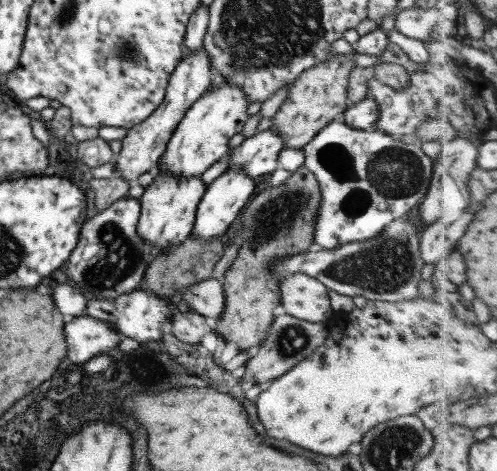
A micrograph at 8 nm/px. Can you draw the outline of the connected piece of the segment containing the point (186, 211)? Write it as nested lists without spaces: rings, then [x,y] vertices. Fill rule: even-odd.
[[[157,176],[144,188],[140,200],[140,216],[136,226],[143,243],[154,246],[156,254],[166,248],[183,242],[192,232],[195,222],[195,210],[204,193],[204,184],[200,178],[175,178],[175,176]]]

